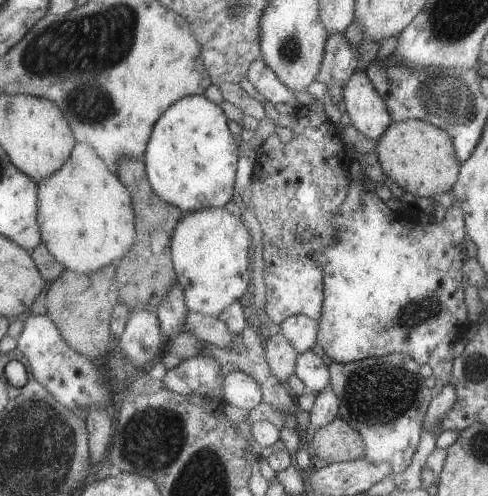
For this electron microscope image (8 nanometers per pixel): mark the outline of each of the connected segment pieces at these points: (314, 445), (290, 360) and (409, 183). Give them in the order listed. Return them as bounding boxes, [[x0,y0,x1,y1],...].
[[309,417,365,464],[265,331,299,384],[375,119,461,200]]

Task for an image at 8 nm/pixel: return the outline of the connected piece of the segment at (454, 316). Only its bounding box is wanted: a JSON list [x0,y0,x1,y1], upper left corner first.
[313,160,470,384]

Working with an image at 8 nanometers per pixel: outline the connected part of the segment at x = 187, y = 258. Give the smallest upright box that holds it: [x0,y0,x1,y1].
[171,207,253,317]

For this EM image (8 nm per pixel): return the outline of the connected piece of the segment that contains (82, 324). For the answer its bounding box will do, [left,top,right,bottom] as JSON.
[46,267,119,360]

